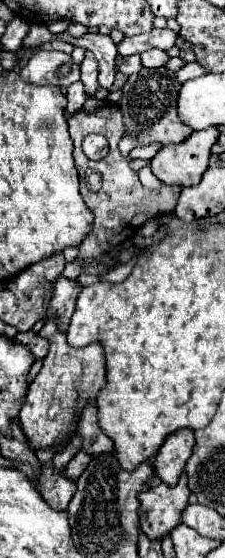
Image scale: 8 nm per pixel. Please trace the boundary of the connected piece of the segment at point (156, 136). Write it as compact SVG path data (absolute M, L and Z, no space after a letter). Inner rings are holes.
M165 67L141 69L139 73L129 75L125 85L121 87L123 95L117 105L123 111L125 135L135 135L137 147L145 147L149 143L159 143L161 147L175 145L175 143L183 143L193 133L191 127L179 123L179 117L177 117L179 89L181 89L181 83L177 81L175 73L167 71Z

